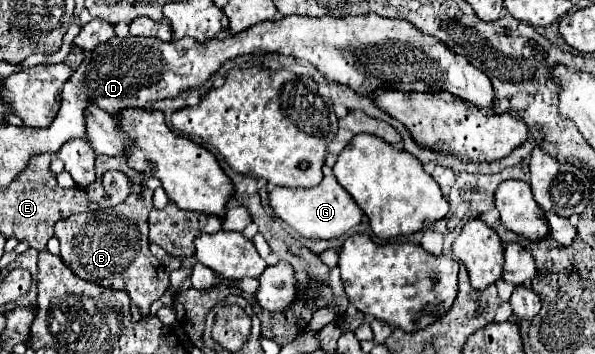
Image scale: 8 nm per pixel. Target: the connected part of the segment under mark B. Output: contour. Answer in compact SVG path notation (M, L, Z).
M97 157L97 175L103 175L111 169L123 171L134 183L129 197L107 211L87 211L61 219L55 225L55 237L61 245L63 263L71 271L75 271L77 277L93 281L101 287L127 291L127 295L139 305L139 309L149 315L149 307L153 305L153 301L157 301L171 287L171 283L169 271L165 271L161 261L153 257L147 247L147 215L153 209L153 191L143 188L140 182L135 182L140 173L129 169L126 163L125 157Z

